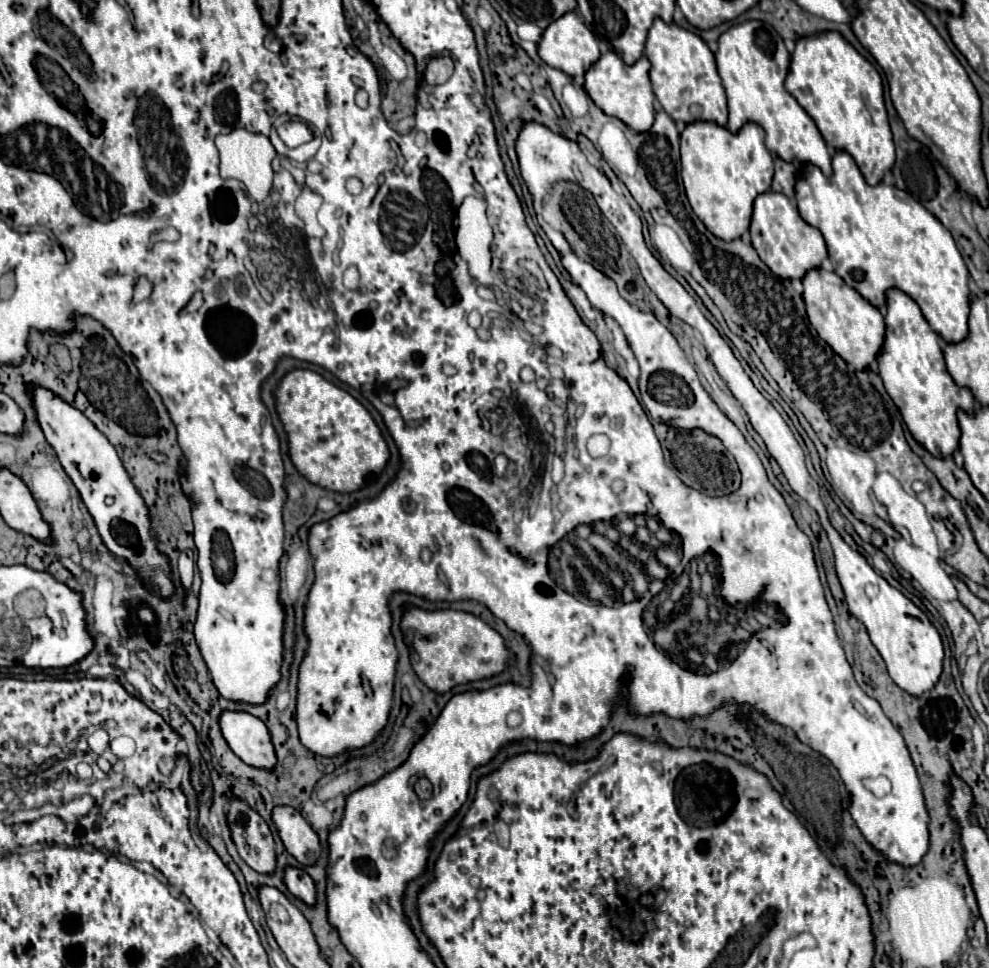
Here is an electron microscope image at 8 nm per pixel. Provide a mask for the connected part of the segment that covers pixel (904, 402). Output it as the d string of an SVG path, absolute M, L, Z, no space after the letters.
M887 289L885 305L885 341L877 355L883 385L899 407L911 435L933 455L949 457L959 445L957 409L973 411L973 395L967 387L959 387L945 367L939 335L919 313L919 305L899 289Z

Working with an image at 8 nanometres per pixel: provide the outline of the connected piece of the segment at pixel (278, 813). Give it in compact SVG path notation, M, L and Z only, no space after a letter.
M275 807L273 809L273 821L279 829L279 837L285 845L285 849L303 865L309 867L311 863L317 863L321 855L321 843L317 833L311 829L311 825L301 817L301 813L293 807Z

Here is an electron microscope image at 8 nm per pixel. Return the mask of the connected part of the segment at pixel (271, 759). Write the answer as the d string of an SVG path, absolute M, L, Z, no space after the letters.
M225 711L219 719L225 741L231 751L247 765L273 771L277 765L277 753L271 743L271 733L265 723L249 713Z

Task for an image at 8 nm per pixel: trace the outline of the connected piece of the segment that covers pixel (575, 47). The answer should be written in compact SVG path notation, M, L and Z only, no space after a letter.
M569 11L565 15L561 15L559 19L555 19L553 23L549 23L549 27L541 35L537 51L539 51L539 57L547 65L565 71L571 77L585 73L587 67L591 63L595 63L599 59L599 55L601 55L595 35L591 35L591 31L585 27L585 23L581 21L581 17L575 11Z

